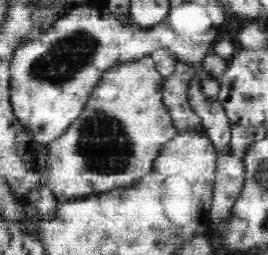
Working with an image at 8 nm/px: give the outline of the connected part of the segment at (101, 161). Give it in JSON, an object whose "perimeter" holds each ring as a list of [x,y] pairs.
{"perimeter":[[[149,54],[117,63],[105,70],[94,86],[81,115],[55,141],[48,143],[49,175],[44,190],[52,192],[59,205],[88,196],[111,192],[115,188],[137,185],[152,173],[155,161],[165,145],[178,135],[171,112],[162,97],[164,77],[157,71],[156,62]]]}

